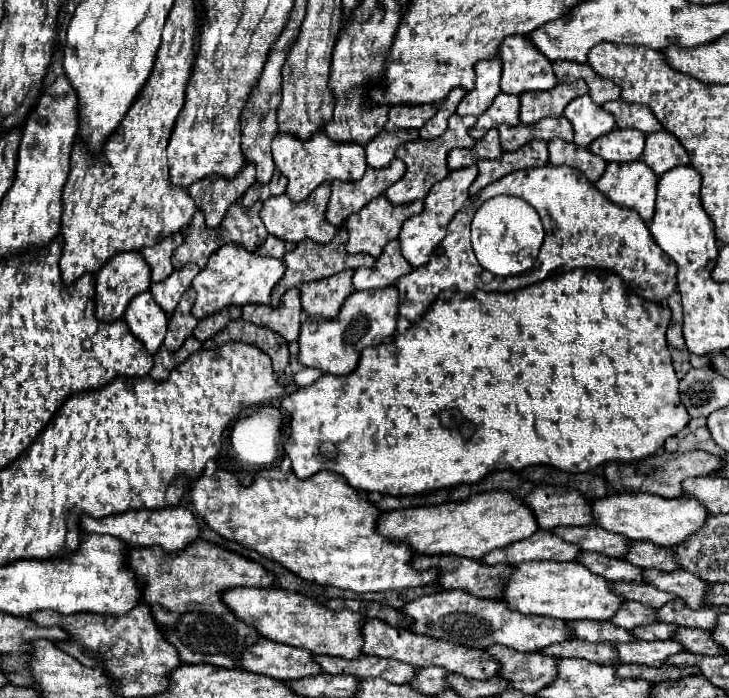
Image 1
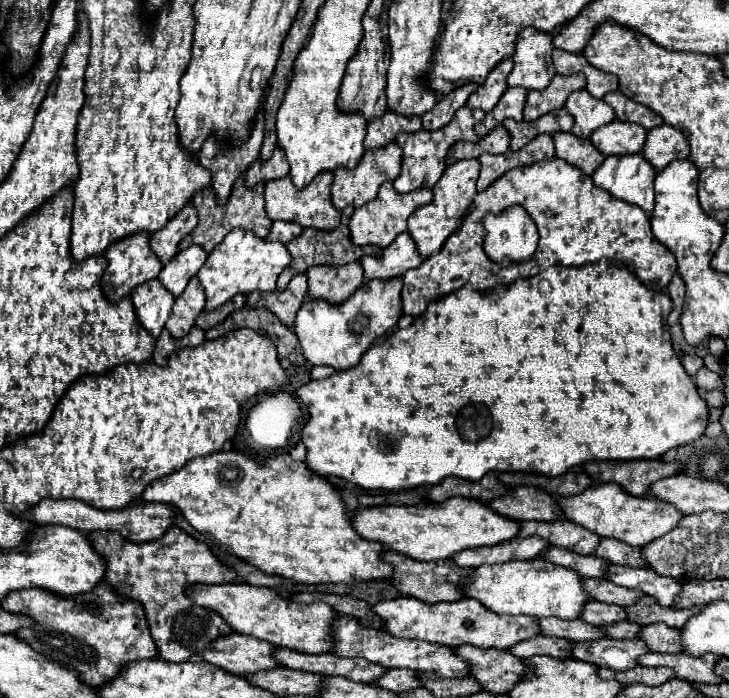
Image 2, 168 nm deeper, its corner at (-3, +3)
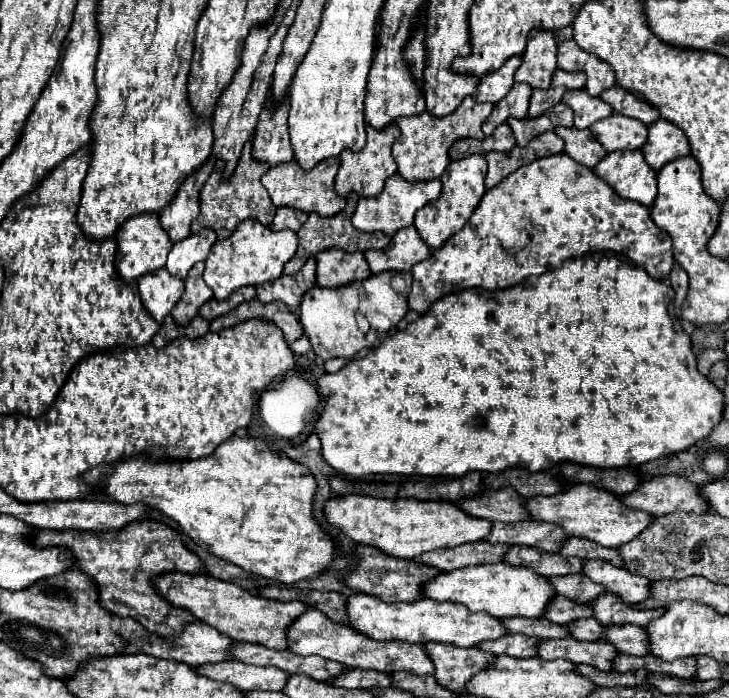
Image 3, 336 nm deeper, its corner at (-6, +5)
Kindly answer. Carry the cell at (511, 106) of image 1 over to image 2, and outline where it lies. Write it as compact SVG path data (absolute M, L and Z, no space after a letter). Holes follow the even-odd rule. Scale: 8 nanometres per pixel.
M508 87L504 91L504 95L500 97L500 101L496 103L496 107L490 113L486 113L486 117L482 119L480 129L476 129L478 135L484 137L488 131L498 127L508 117L520 121L522 119L522 109L524 109L524 103L526 103L526 93L528 91L522 89L522 87Z

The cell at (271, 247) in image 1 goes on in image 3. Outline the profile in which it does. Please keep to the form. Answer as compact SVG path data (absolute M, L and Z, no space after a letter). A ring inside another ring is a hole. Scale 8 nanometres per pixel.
M279 207L275 217L273 217L273 223L271 223L271 229L273 231L281 231L281 229L301 229L301 225L307 221L307 213L299 211L299 209L291 209L291 207Z

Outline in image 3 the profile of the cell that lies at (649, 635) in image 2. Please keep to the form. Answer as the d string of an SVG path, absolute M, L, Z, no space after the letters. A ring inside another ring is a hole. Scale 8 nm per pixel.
M611 625L603 629L603 641L611 643L617 653L625 655L647 655L647 635L643 627L637 625Z

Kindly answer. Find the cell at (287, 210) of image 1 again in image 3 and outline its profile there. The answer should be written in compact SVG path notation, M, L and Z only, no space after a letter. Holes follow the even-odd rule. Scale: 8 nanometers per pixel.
M331 157L327 161L321 161L319 165L315 165L315 169L309 169L309 171L299 169L299 163L293 159L283 165L271 167L261 177L261 183L269 191L275 207L293 207L293 209L303 209L305 213L317 211L323 217L333 217L345 207L345 197L339 197L333 187L337 171L339 171L339 157Z

